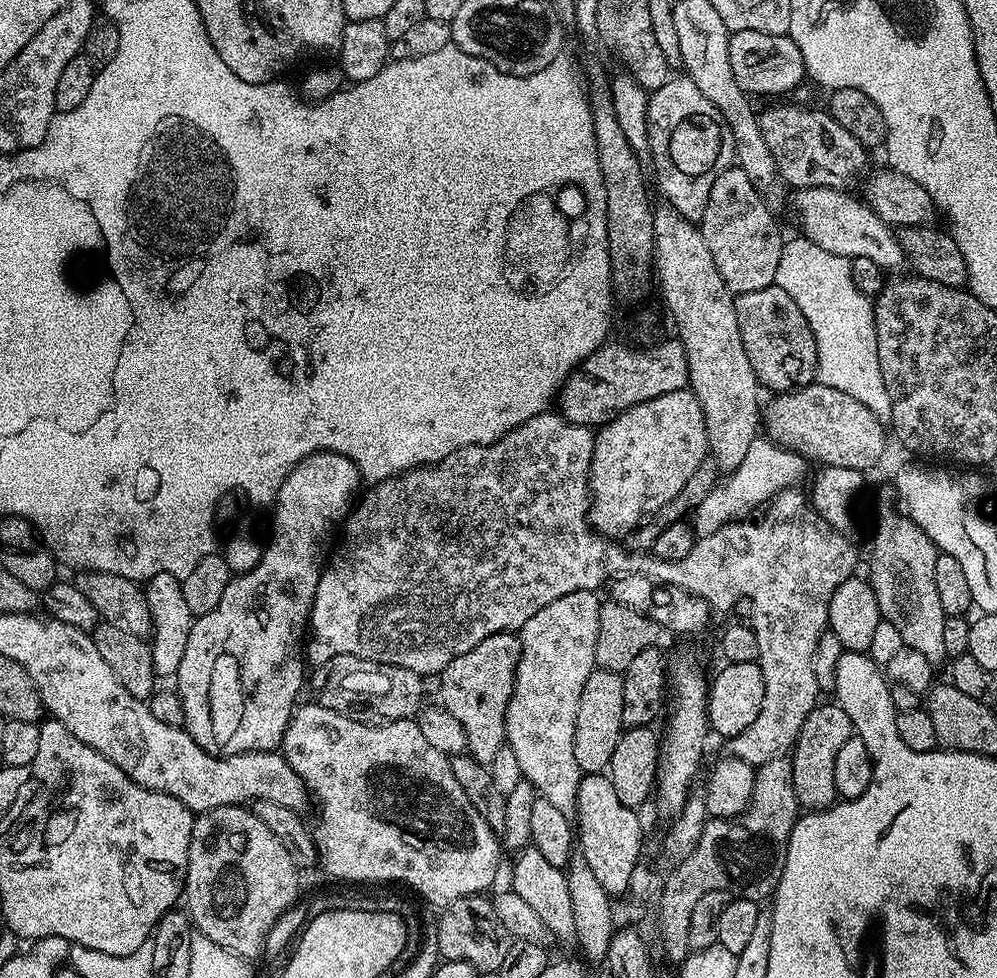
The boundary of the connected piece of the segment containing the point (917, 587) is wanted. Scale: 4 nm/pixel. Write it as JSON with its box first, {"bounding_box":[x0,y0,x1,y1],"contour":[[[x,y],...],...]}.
{"bounding_box":[866,496,946,666],"contour":[[[880,496],[876,500],[876,516],[880,521],[876,524],[876,537],[872,540],[872,557],[868,560],[866,579],[874,592],[881,617],[895,626],[898,634],[902,634],[904,647],[918,650],[922,658],[926,658],[931,665],[936,666],[939,665],[939,660],[943,661],[946,656],[942,646],[942,626],[945,615],[942,602],[938,599],[938,588],[934,586],[934,562],[938,549],[935,542],[909,516],[898,512],[896,516],[895,510],[892,509],[893,497],[888,496]]]}

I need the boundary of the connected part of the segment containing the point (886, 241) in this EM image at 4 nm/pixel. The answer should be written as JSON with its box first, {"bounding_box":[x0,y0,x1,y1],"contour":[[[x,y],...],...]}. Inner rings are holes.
{"bounding_box":[795,188,905,270],"contour":[[[802,188],[795,195],[796,212],[800,215],[801,226],[804,227],[803,235],[820,246],[822,250],[829,251],[830,254],[847,256],[850,260],[870,258],[870,262],[874,262],[879,268],[885,270],[905,267],[904,252],[898,246],[893,229],[885,224],[882,218],[878,218],[878,214],[874,214],[867,204],[846,196],[847,193],[837,188]]]}

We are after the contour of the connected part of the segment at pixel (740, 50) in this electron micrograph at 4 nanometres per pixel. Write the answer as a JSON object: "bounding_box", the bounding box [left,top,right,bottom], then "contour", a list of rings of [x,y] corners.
{"bounding_box":[728,28,806,97],"contour":[[[747,28],[741,32],[732,32],[728,37],[730,70],[734,70],[734,82],[738,82],[745,94],[753,97],[780,96],[806,80],[802,50],[798,50],[791,36],[775,36],[774,32],[759,32],[757,28]]]}

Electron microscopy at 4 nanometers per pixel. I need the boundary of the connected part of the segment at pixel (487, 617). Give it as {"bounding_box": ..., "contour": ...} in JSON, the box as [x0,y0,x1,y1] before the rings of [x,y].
{"bounding_box":[306,410,856,766],"contour":[[[549,410],[540,412],[534,418],[527,420],[525,424],[518,425],[517,428],[512,428],[505,436],[495,440],[493,444],[469,443],[465,448],[460,448],[446,458],[442,458],[437,464],[410,468],[407,472],[401,472],[399,476],[391,476],[388,480],[373,483],[369,487],[372,489],[365,496],[363,493],[359,497],[358,503],[349,512],[348,519],[342,525],[344,537],[341,538],[337,548],[335,545],[326,567],[321,571],[318,590],[312,599],[310,635],[306,640],[307,663],[319,666],[338,654],[350,654],[358,658],[373,660],[379,664],[402,666],[406,670],[414,670],[428,678],[431,677],[431,672],[433,674],[443,672],[447,664],[454,662],[454,658],[458,658],[458,654],[466,654],[466,650],[474,650],[474,646],[478,646],[478,642],[490,638],[490,634],[516,632],[530,618],[534,618],[534,614],[538,614],[538,610],[542,610],[542,606],[550,606],[550,602],[554,602],[566,594],[574,594],[578,590],[596,592],[603,589],[609,579],[618,575],[619,572],[637,572],[650,577],[654,582],[671,584],[673,588],[681,588],[702,598],[709,608],[717,613],[727,613],[731,610],[738,593],[750,598],[753,603],[750,626],[758,638],[758,654],[760,655],[758,663],[762,670],[762,682],[766,686],[766,694],[762,694],[762,710],[758,710],[758,718],[754,718],[754,722],[750,722],[750,726],[746,726],[746,730],[742,730],[742,734],[731,737],[727,741],[727,751],[753,766],[783,757],[795,744],[798,734],[802,730],[802,722],[806,722],[806,714],[810,714],[810,710],[815,708],[818,703],[820,687],[814,678],[815,650],[818,648],[820,636],[826,632],[828,627],[828,606],[834,590],[842,582],[853,579],[855,572],[852,571],[856,568],[856,548],[851,544],[853,541],[849,537],[843,536],[838,530],[831,528],[813,510],[809,497],[805,493],[803,496],[802,493],[796,492],[800,490],[791,487],[783,488],[777,496],[773,496],[755,518],[749,519],[747,522],[726,524],[719,532],[697,539],[690,554],[686,554],[686,558],[681,560],[660,560],[657,556],[645,554],[640,550],[629,550],[623,543],[596,531],[588,522],[588,507],[592,505],[592,490],[588,486],[588,479],[595,449],[596,438],[589,425],[575,424],[565,420],[555,411]]]}

